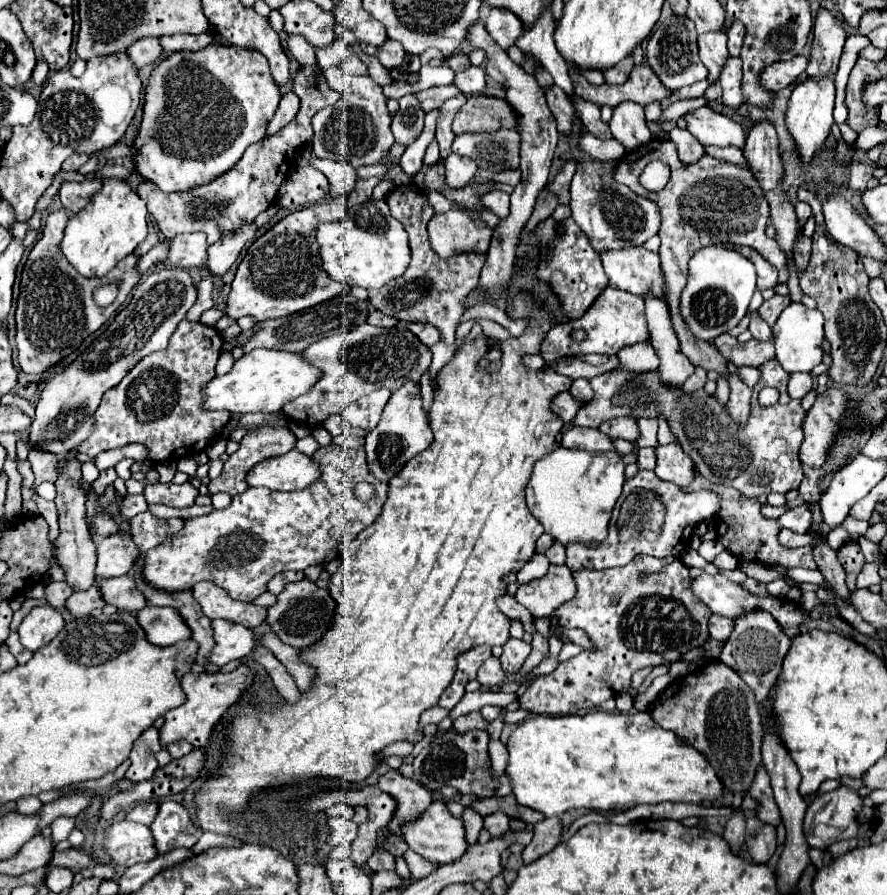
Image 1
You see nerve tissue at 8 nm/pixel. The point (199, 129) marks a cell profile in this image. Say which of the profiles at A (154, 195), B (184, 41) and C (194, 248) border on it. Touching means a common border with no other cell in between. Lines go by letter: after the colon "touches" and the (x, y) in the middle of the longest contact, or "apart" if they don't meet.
A: touches (206, 182)
B: touches (189, 50)
C: apart

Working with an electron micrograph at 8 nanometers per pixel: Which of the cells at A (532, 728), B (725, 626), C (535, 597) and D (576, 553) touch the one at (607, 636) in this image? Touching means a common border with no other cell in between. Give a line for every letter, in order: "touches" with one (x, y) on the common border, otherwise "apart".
A: touches (553, 715)
B: touches (708, 625)
C: touches (570, 598)
D: touches (605, 568)

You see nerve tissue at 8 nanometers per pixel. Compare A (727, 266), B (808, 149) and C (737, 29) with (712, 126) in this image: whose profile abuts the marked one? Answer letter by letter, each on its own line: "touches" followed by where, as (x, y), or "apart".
A: apart
B: apart
C: apart

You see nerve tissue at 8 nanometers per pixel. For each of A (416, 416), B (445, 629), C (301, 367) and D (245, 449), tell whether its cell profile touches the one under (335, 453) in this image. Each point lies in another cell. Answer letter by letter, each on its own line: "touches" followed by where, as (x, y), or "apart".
A: touches (369, 467)
B: touches (377, 515)
C: apart
D: touches (241, 492)

